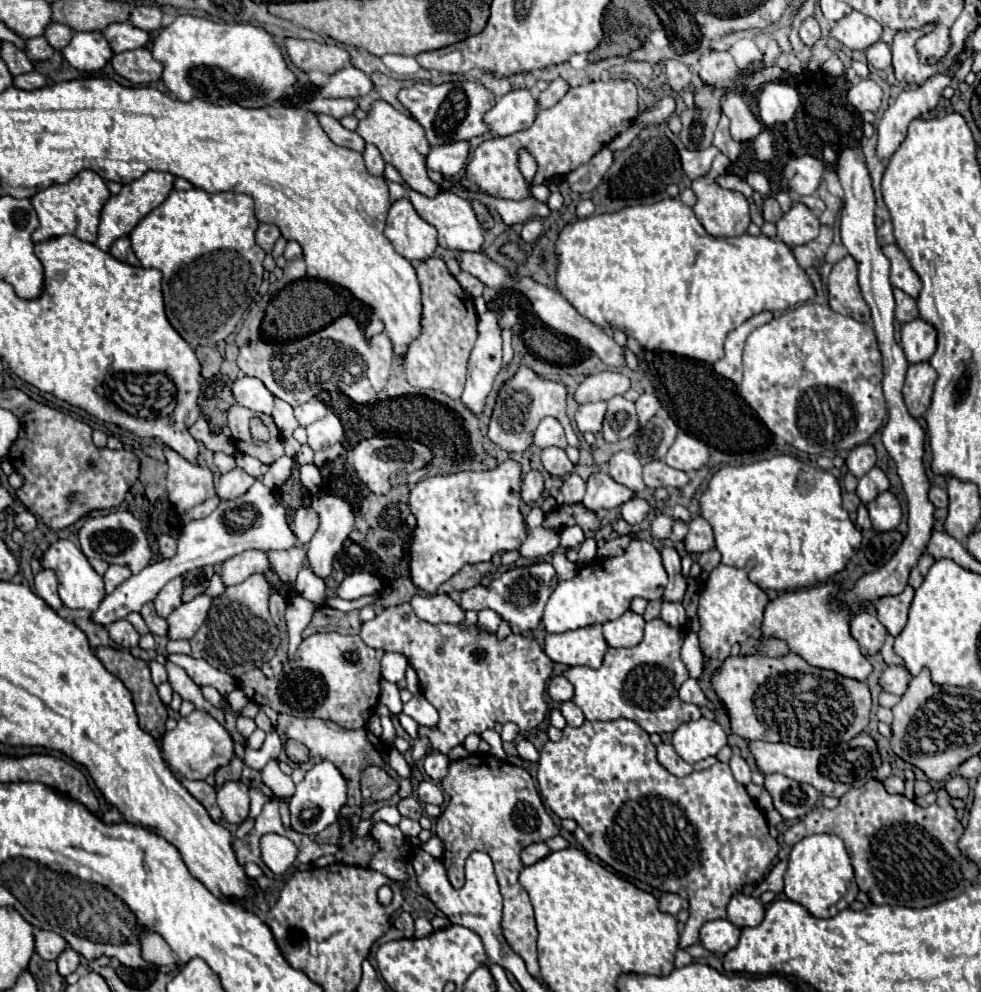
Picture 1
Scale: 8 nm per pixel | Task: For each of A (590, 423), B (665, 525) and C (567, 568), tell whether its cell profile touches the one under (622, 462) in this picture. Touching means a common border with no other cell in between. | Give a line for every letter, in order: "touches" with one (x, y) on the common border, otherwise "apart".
A: apart
B: apart
C: apart

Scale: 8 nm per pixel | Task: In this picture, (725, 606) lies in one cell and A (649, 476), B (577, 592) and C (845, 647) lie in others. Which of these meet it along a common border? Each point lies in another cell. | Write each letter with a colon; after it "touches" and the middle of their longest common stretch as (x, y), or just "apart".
A: apart
B: apart
C: touches (762, 617)

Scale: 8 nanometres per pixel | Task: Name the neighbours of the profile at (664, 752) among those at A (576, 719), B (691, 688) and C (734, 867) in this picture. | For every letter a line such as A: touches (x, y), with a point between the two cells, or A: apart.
A: apart
B: apart
C: touches (666, 769)

